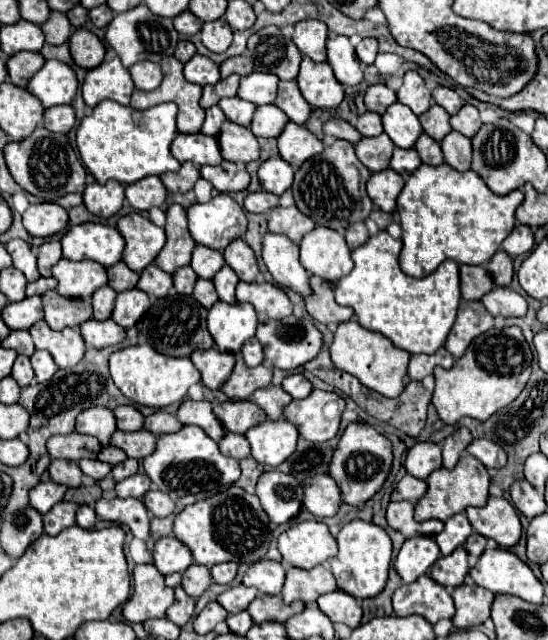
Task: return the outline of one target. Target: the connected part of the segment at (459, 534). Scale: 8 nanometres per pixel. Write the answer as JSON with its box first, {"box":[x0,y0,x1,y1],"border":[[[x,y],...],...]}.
{"box":[435,513,473,555],"border":[[[457,513],[445,521],[445,529],[435,537],[443,555],[451,555],[457,547],[461,547],[467,537],[473,533],[471,523],[465,513]]]}

